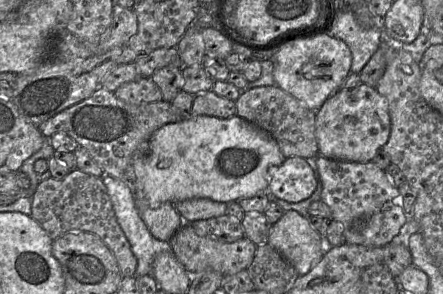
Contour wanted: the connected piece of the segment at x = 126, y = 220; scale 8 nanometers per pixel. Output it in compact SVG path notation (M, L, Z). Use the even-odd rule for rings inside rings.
M105 175L102 178L118 224L130 243L137 259L135 278L151 275L155 257L162 252L170 252L169 241L155 238L136 208L135 190L130 183Z

